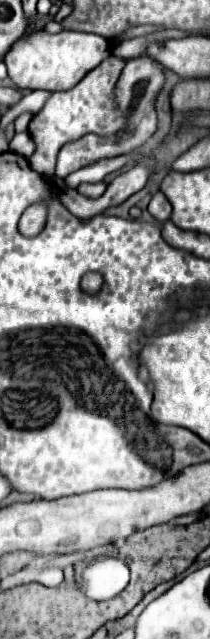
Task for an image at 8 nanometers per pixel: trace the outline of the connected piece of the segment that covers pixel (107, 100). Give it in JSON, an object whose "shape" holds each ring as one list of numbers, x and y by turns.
{"shape":[[108,56,102,64,98,64,94,70,90,70,74,88,64,92,54,92,50,100,44,104,44,108,34,114,32,122,28,124,30,136,36,142,36,152,30,156,30,166,46,178,54,176,57,152,68,142,74,142,86,134,98,134,98,136,110,136,118,130,128,128,128,116,118,108,114,98,114,86,118,82,118,76,124,68,124,60,116,56]]}

